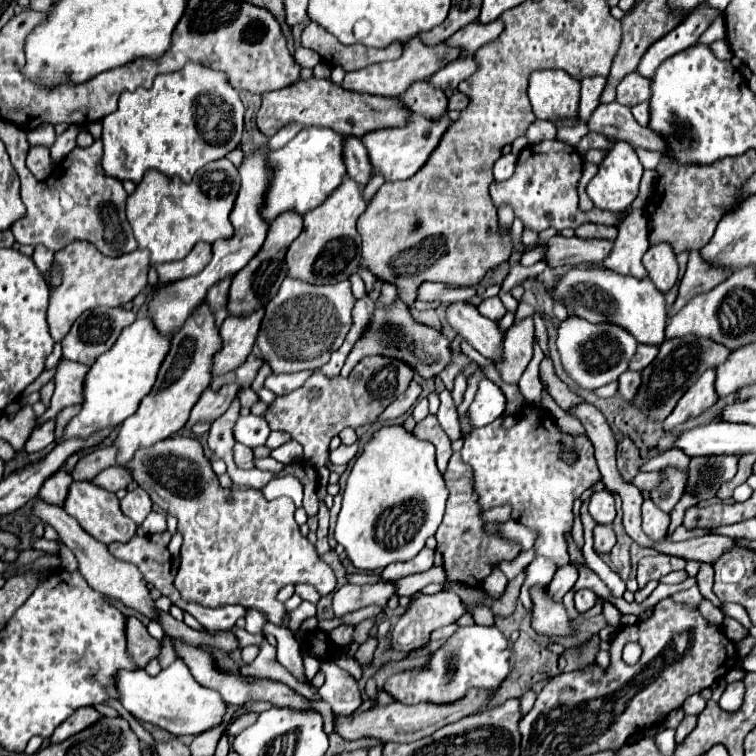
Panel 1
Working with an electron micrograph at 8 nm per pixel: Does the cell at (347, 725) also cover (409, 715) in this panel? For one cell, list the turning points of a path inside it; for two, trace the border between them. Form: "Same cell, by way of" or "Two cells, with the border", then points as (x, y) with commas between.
Same cell, by way of (347, 726), (387, 711)

